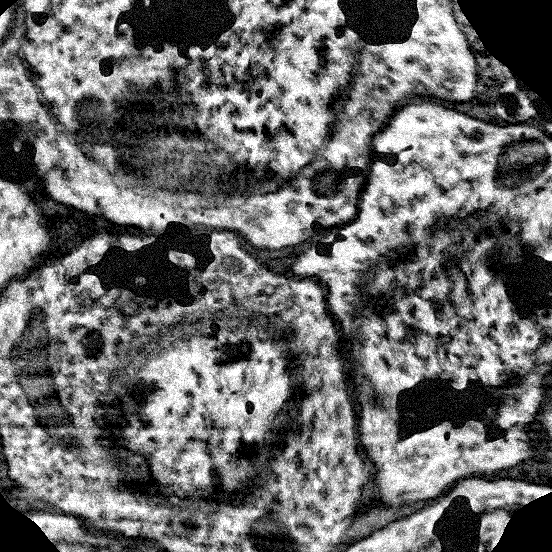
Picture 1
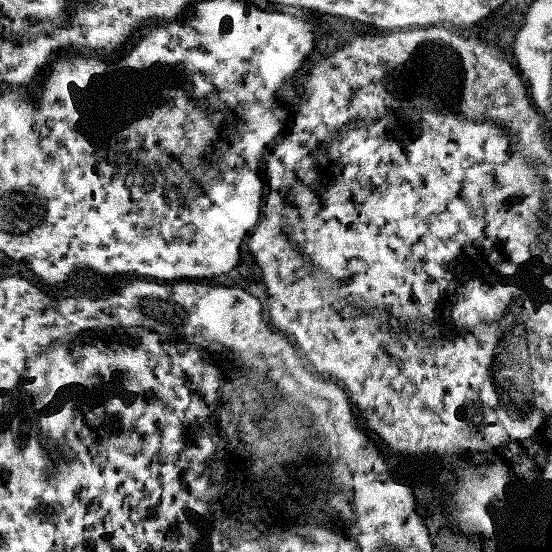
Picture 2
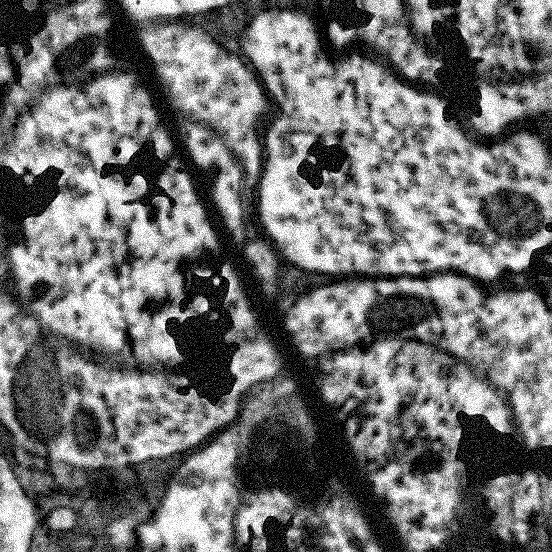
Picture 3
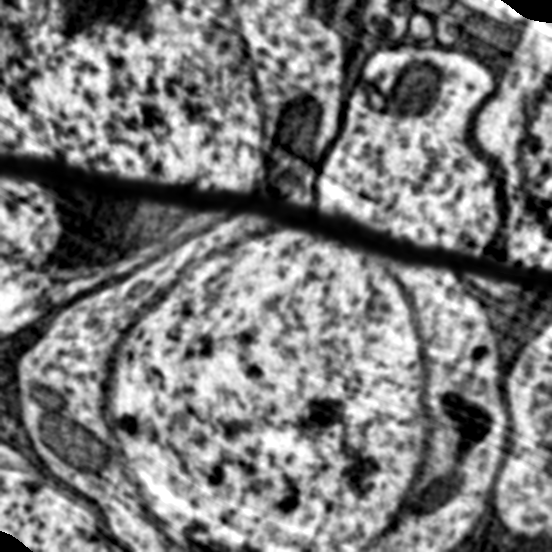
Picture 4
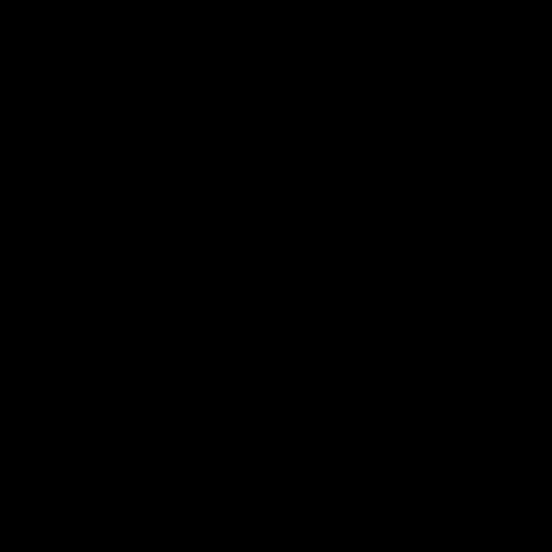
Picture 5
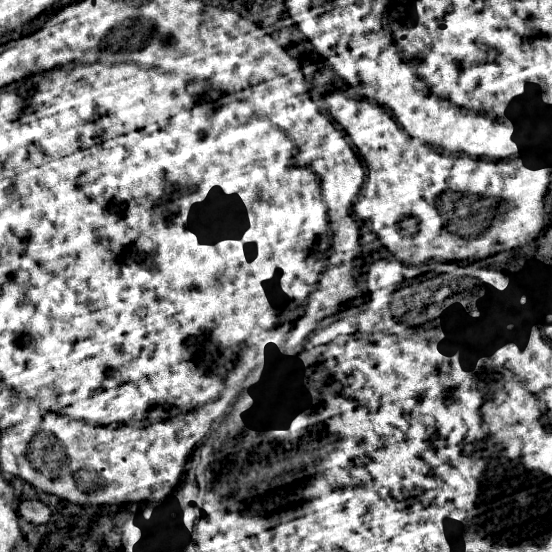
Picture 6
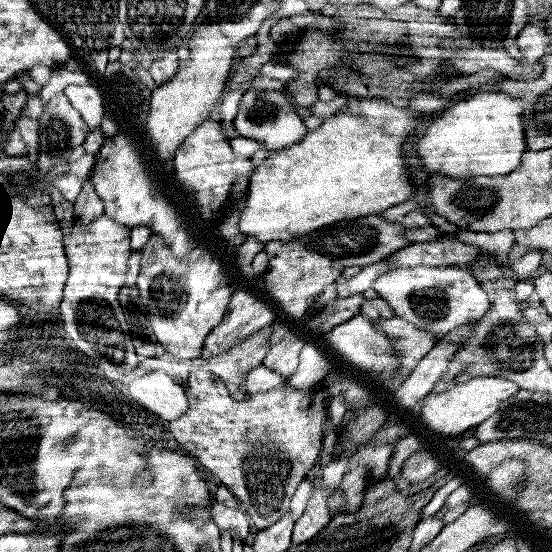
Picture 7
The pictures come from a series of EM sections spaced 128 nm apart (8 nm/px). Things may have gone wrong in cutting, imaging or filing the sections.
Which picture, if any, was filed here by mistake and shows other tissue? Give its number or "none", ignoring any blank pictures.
7

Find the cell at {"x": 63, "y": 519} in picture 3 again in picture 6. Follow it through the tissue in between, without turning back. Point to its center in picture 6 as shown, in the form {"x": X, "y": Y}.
{"x": 34, "y": 511}

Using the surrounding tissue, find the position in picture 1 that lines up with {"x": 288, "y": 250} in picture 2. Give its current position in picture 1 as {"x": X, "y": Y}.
{"x": 286, "y": 289}

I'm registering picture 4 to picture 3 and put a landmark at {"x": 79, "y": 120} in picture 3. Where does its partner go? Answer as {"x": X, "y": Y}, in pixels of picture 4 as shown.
{"x": 355, "y": 488}

